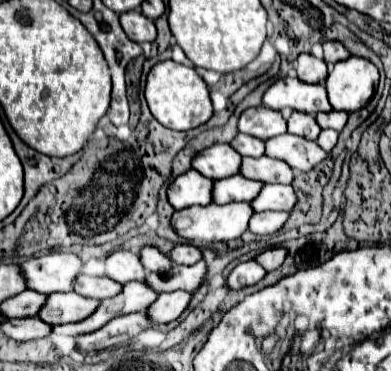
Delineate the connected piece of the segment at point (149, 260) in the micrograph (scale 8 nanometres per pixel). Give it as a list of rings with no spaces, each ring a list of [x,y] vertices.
[[[146,246],[140,250],[140,262],[148,272],[158,272],[158,274],[166,272],[172,266],[170,258],[152,246]]]

